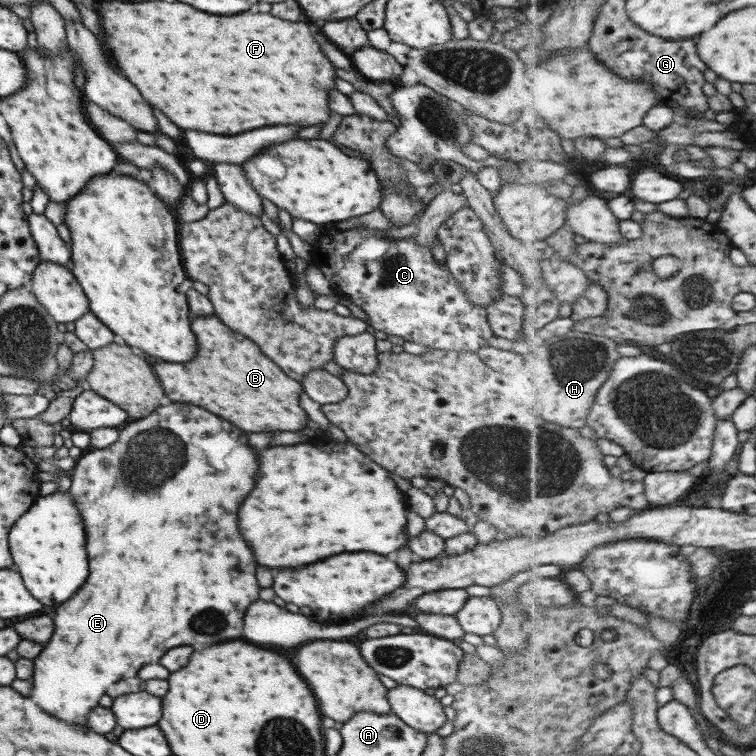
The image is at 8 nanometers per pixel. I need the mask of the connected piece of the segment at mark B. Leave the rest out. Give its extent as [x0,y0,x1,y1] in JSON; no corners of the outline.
[153,315,308,432]

